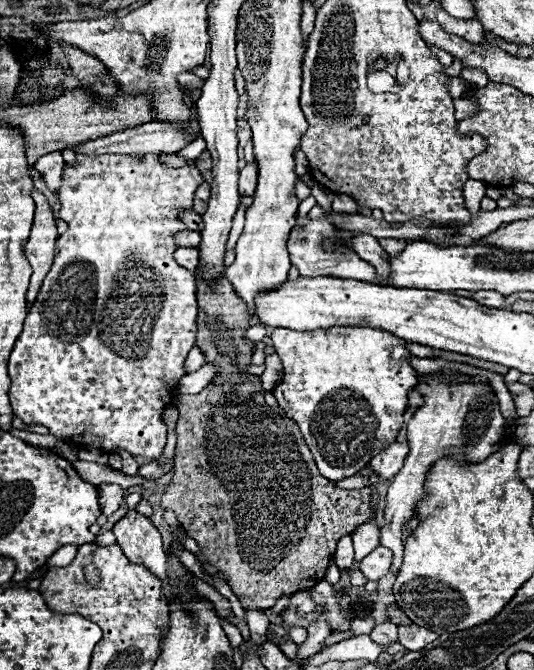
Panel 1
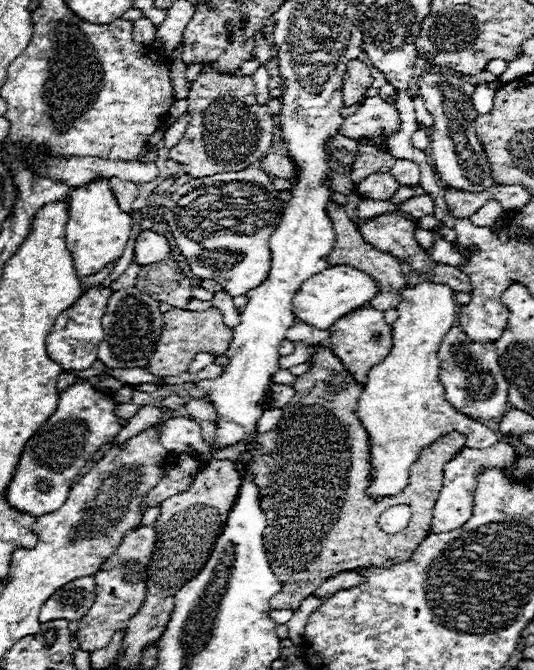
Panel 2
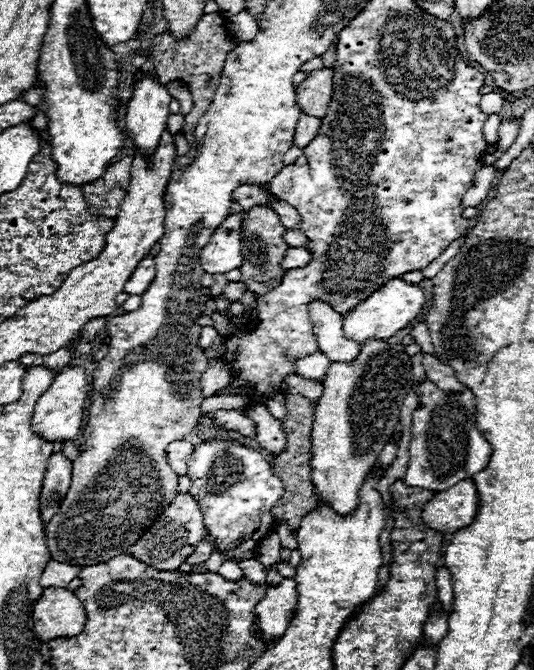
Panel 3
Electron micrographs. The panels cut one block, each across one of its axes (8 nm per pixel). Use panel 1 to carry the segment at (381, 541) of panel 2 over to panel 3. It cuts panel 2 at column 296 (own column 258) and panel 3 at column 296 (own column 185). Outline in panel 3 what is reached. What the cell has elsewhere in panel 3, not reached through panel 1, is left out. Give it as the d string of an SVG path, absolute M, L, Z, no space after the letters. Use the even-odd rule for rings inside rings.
M288 394L286 408L288 408L288 414L282 420L282 430L286 436L286 450L278 458L274 458L274 464L272 464L272 472L280 476L284 484L284 494L280 496L276 508L272 510L272 516L278 520L284 518L288 526L296 532L296 528L300 526L300 520L310 510L314 510L318 504L318 496L310 480L310 432L312 432L312 422L314 422L314 410L312 410L310 400L300 394Z

